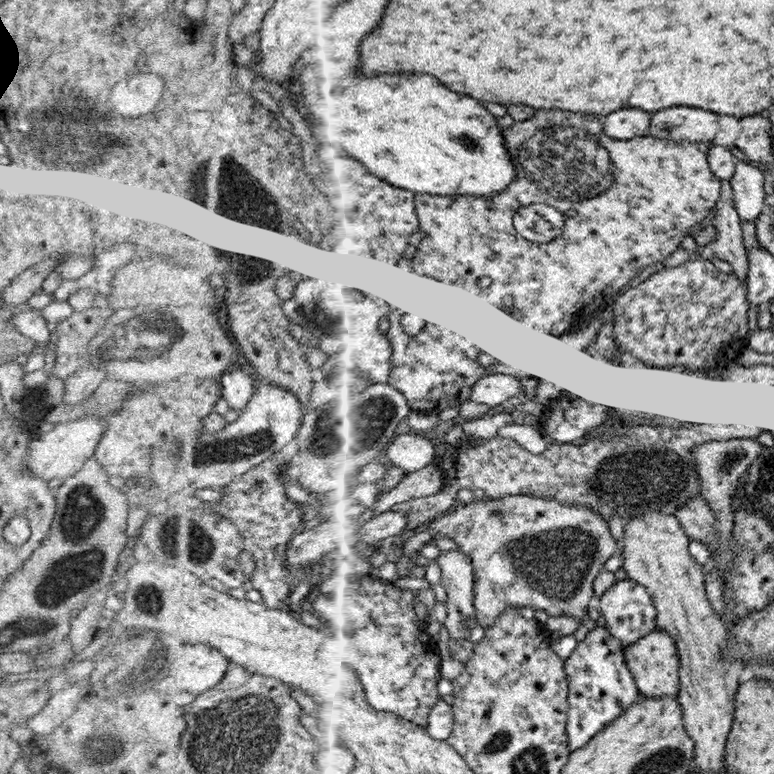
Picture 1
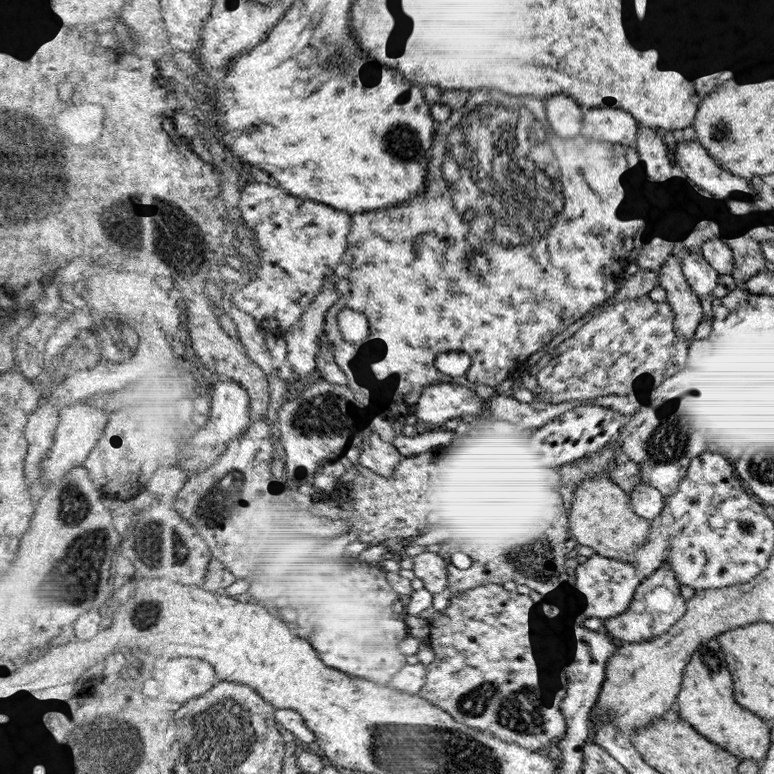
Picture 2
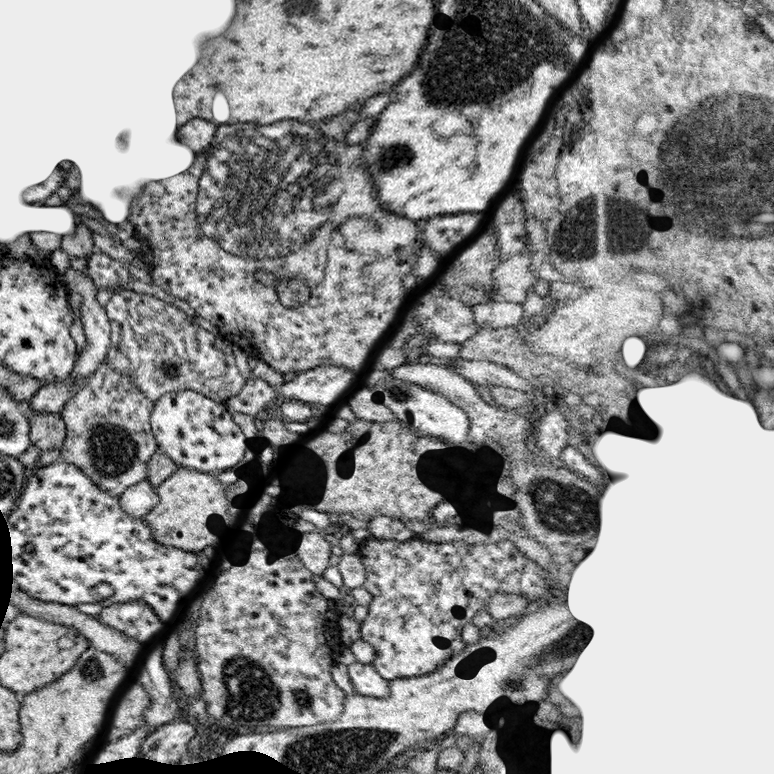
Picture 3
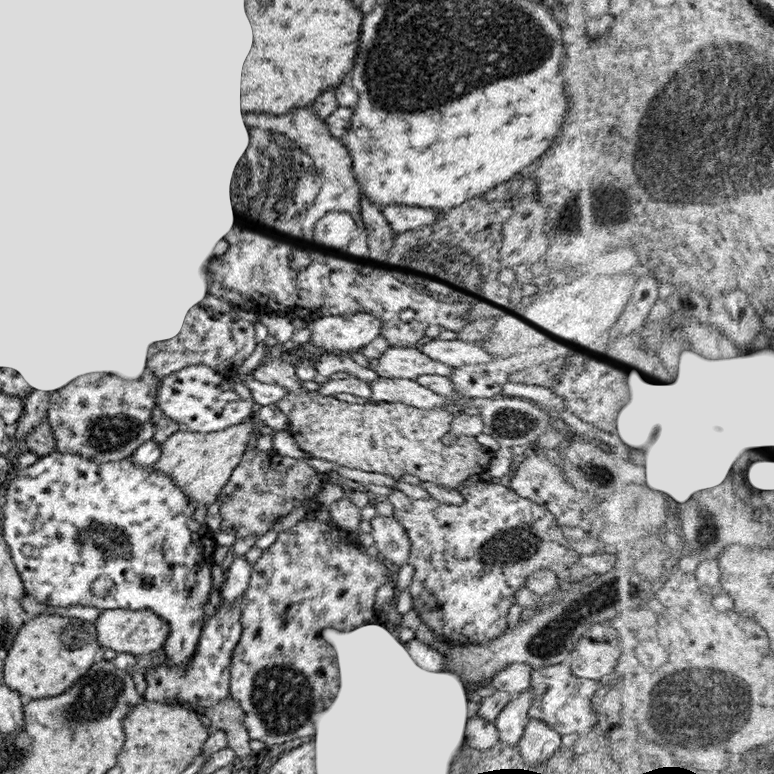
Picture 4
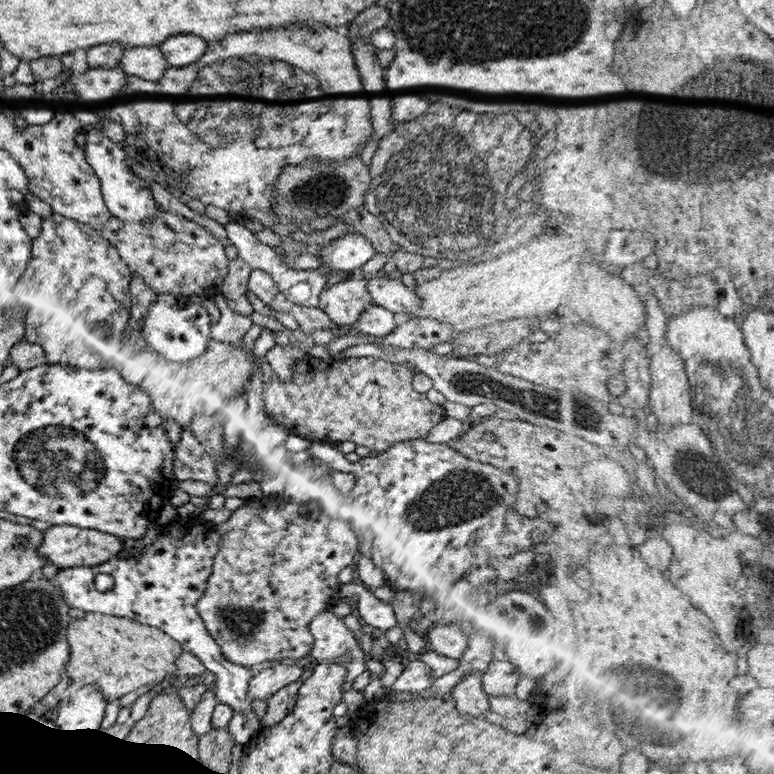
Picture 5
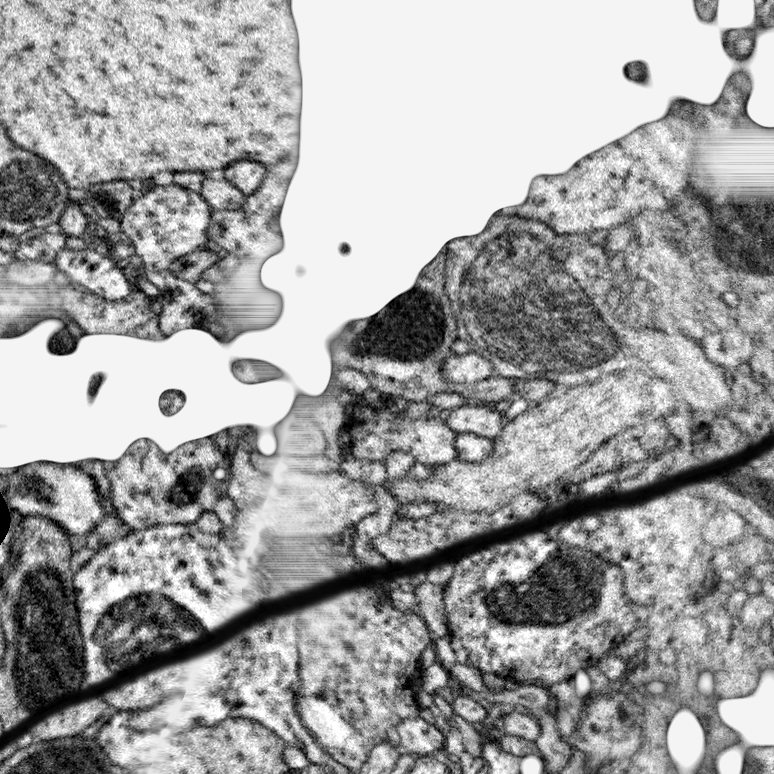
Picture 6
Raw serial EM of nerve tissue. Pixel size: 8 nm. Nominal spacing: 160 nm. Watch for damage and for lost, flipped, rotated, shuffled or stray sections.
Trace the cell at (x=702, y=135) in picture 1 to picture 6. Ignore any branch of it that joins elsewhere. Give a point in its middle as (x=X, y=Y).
(x=222, y=195)

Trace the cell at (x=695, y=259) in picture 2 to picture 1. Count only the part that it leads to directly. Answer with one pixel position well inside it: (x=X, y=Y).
(x=765, y=274)

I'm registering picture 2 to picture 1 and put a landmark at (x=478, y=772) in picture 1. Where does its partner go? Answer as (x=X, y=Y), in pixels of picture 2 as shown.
(x=470, y=727)

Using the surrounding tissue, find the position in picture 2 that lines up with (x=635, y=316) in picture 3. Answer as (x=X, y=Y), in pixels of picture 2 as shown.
(x=123, y=308)

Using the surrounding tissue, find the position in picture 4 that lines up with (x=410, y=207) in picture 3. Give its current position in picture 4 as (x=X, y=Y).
(x=369, y=207)

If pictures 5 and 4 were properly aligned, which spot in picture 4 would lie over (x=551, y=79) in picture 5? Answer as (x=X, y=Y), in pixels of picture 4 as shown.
(x=532, y=101)

